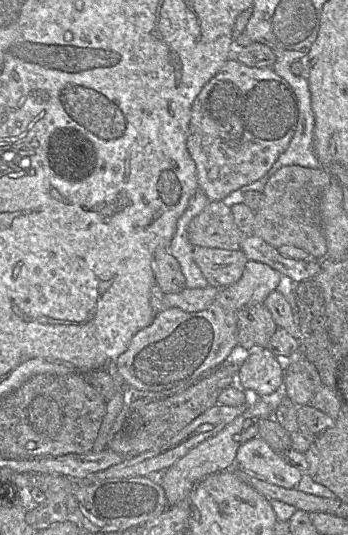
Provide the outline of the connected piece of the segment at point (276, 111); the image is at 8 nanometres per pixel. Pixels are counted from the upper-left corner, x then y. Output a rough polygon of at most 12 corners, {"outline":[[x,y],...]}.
{"outline":[[230,58],[192,106],[186,145],[210,202],[288,148],[297,97]]}

